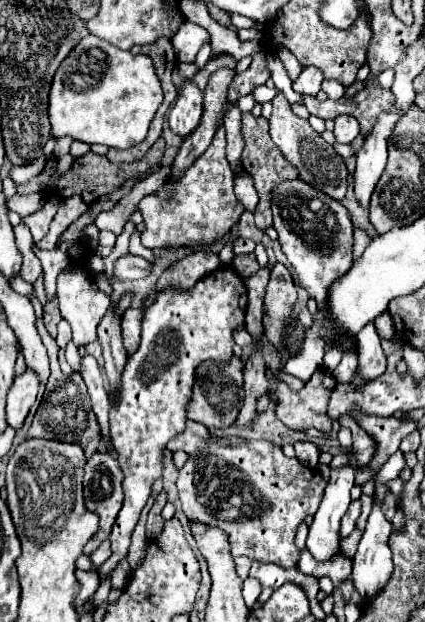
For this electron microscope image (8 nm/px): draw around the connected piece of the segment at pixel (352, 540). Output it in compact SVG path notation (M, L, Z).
M356 528L346 539L341 539L340 542L341 553L345 557L351 559L355 555L362 535L363 531L360 531L358 528Z

